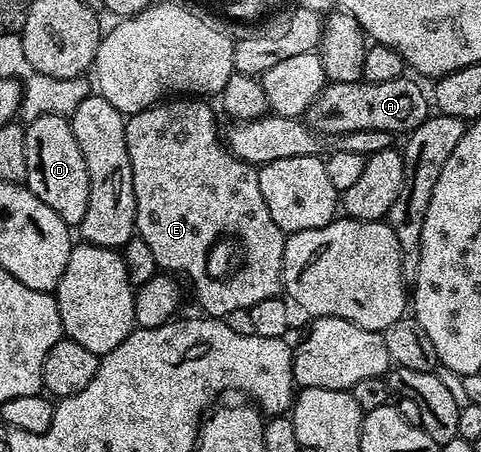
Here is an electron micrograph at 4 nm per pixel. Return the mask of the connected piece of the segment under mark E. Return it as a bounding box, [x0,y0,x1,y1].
[126,98,286,318]

